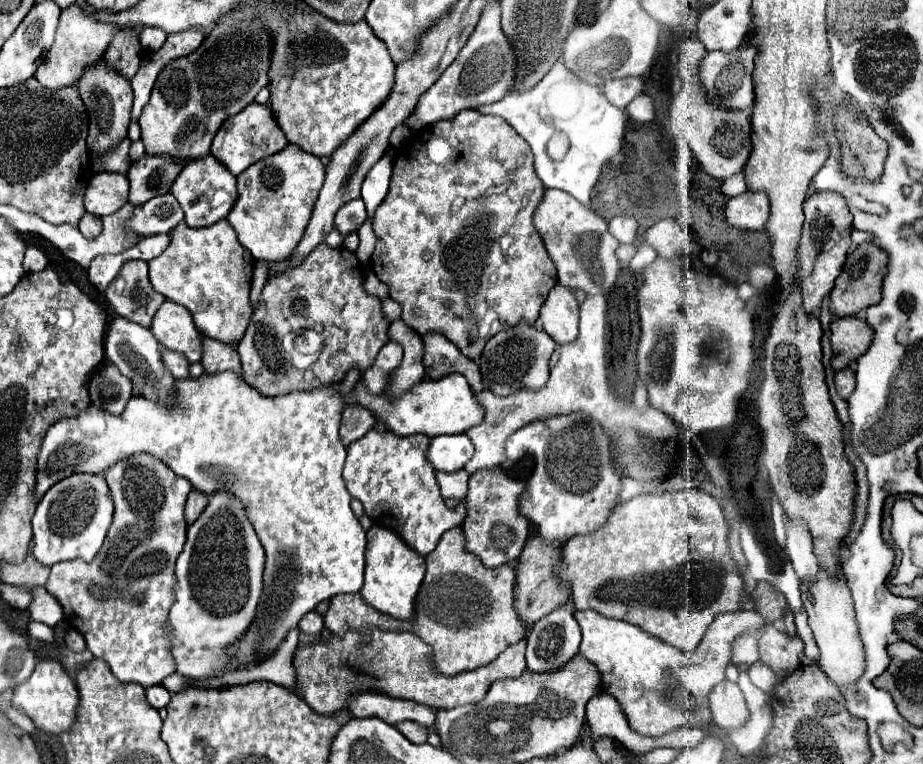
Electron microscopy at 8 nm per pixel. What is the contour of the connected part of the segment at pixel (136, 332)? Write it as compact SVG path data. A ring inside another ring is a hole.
M112 316L108 330L106 330L106 338L104 338L104 352L106 358L116 364L120 368L120 372L124 376L128 376L136 388L136 392L140 392L144 398L152 398L158 400L162 404L170 404L172 402L172 374L164 368L162 360L160 360L160 342L152 336L152 332L140 324L134 324L122 316Z

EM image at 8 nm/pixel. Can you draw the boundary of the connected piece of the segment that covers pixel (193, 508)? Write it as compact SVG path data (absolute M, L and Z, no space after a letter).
M192 490L190 496L188 496L188 502L186 502L186 512L184 512L184 518L186 518L186 524L194 524L194 520L198 520L198 516L204 512L208 504L208 498L206 494L198 492L198 490Z

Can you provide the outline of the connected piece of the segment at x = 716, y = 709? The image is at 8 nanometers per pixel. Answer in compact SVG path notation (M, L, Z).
M730 680L716 684L710 692L710 712L714 724L720 728L730 730L744 724L748 718L748 710L738 684Z

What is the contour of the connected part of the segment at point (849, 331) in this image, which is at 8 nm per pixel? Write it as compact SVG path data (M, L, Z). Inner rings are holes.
M858 316L838 318L830 324L830 342L832 342L832 370L838 372L846 368L852 360L862 356L872 342L872 330Z

